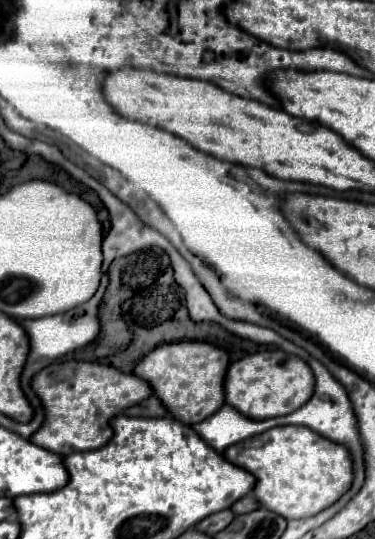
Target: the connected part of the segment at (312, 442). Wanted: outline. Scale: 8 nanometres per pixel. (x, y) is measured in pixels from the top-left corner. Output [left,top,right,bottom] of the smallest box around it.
[222,425,352,519]

